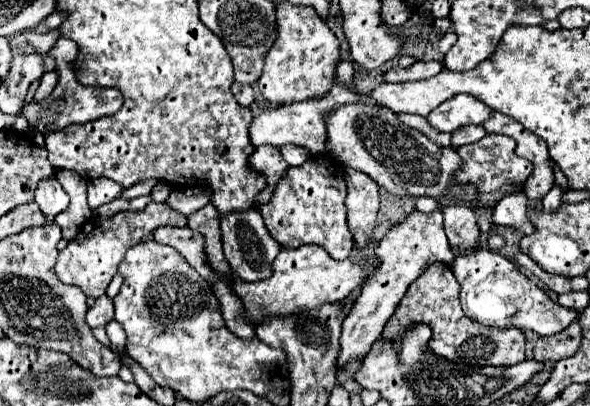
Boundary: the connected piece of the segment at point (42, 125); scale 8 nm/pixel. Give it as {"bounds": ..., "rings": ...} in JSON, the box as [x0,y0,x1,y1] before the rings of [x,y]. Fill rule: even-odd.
{"bounds":[23,37,123,133],"rings":[[[61,37],[47,55],[53,57],[57,63],[59,81],[49,97],[45,97],[43,101],[31,101],[23,107],[23,117],[27,119],[31,129],[41,131],[41,133],[61,131],[61,129],[69,127],[71,123],[87,123],[87,121],[95,121],[103,115],[113,115],[119,111],[119,107],[123,105],[123,95],[117,89],[85,87],[75,79],[75,73],[73,73],[73,61],[77,57],[77,43],[75,41]]]}

